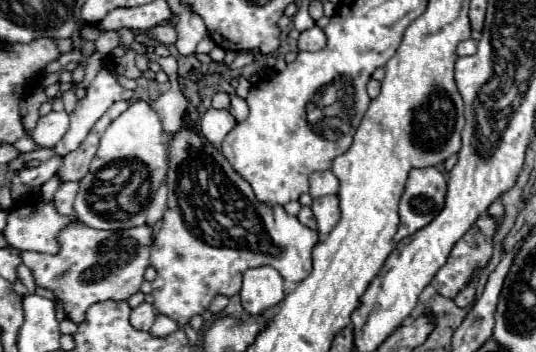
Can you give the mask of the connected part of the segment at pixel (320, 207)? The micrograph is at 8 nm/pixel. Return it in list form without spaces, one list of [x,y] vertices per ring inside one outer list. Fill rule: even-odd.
[[[337,195],[315,199],[311,209],[313,209],[315,219],[319,223],[317,231],[319,231],[321,237],[327,235],[339,223],[339,199],[337,199]]]

